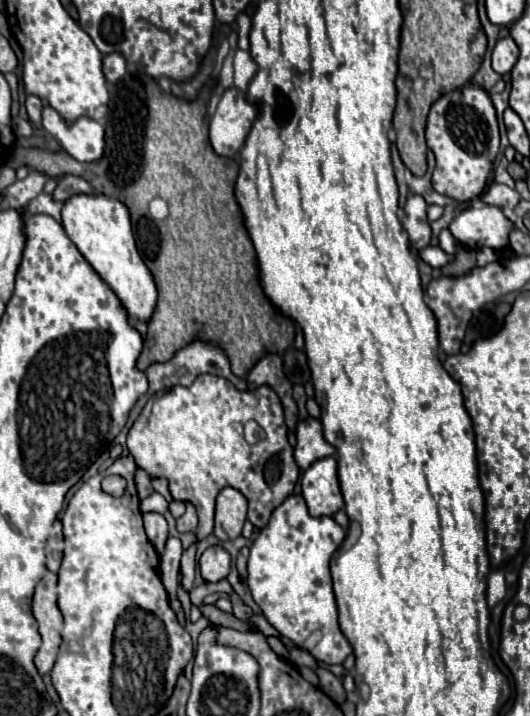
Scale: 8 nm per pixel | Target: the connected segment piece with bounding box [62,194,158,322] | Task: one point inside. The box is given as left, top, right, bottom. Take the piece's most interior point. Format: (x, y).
(100, 228)

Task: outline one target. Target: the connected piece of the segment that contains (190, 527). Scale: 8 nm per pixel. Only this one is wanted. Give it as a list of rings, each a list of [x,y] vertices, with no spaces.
[[[186,502],[186,512],[176,520],[176,526],[178,526],[178,532],[194,532],[196,526],[198,526],[198,518],[196,518],[196,508]]]

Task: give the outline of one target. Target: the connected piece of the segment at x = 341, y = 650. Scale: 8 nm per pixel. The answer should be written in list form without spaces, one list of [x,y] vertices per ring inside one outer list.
[[[288,496],[270,516],[270,522],[260,530],[258,538],[250,546],[248,558],[248,588],[254,602],[262,608],[266,620],[290,642],[308,650],[318,662],[324,664],[342,664],[346,656],[352,654],[352,646],[338,626],[338,610],[332,594],[330,578],[330,558],[344,540],[344,530],[330,516],[314,518],[308,514],[306,502],[302,496]]]

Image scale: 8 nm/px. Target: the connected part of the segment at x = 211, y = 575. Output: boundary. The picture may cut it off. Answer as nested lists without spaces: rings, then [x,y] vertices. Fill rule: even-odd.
[[[212,546],[200,556],[200,572],[206,582],[224,580],[230,572],[230,554],[222,546]]]

